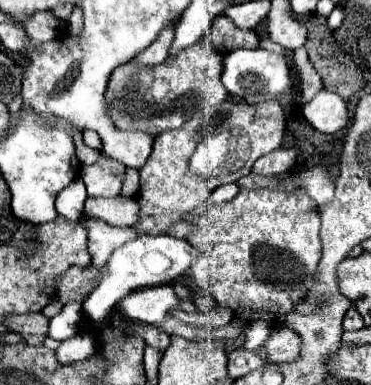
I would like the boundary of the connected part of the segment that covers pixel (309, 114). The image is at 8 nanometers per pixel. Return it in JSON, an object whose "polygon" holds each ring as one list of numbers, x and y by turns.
{"polygon":[[319,91,313,101,303,107,305,119,321,133,337,133,349,123,349,107,337,93]]}

